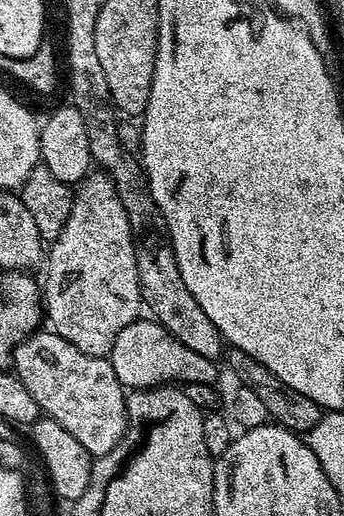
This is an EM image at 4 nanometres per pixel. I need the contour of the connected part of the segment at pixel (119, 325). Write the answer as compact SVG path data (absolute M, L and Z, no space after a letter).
M89 173L75 187L70 216L61 234L50 243L47 251L47 266L48 275L44 282L42 278L42 306L52 333L62 336L62 340L70 340L70 344L86 352L86 356L103 358L111 355L114 340L118 340L118 332L122 332L126 324L141 317L142 299L136 267L136 239L130 228L130 220L126 218L126 208L122 208L122 200L118 200L118 192L107 174Z

